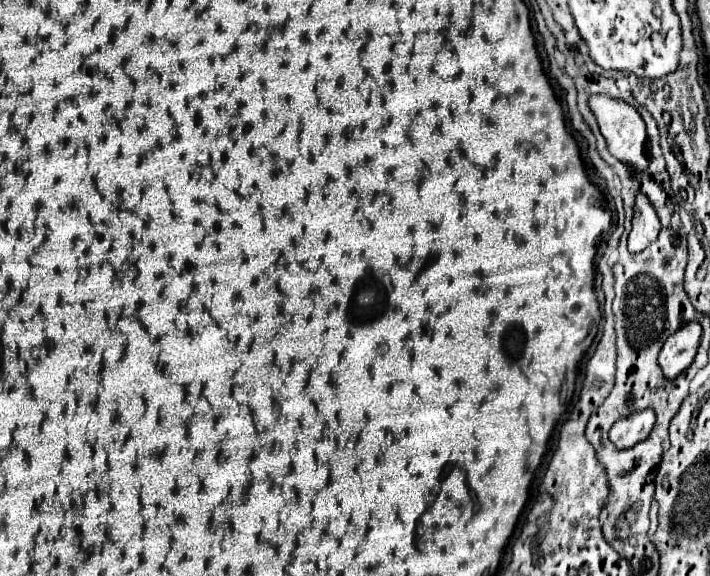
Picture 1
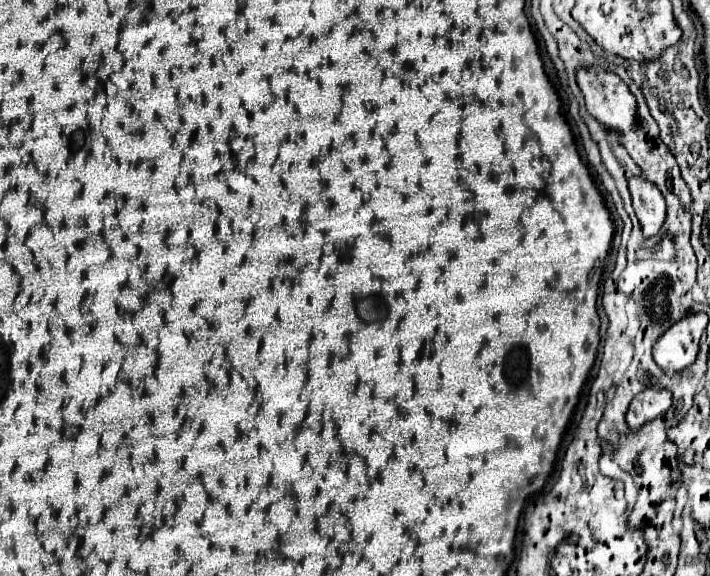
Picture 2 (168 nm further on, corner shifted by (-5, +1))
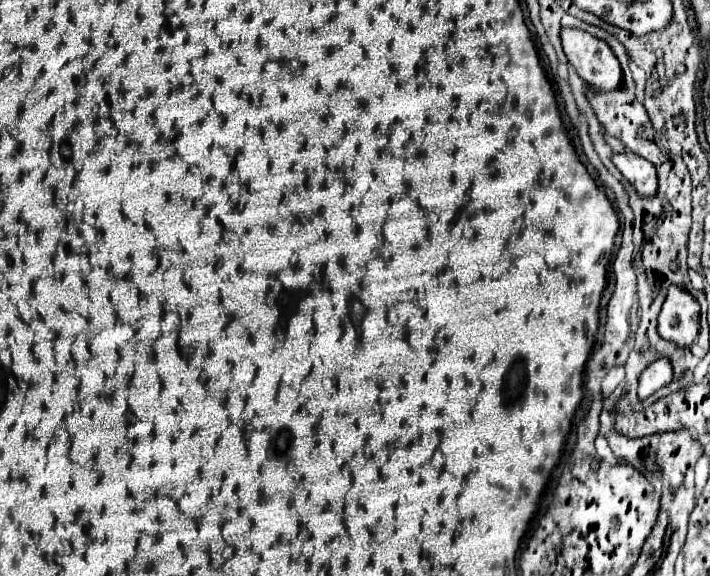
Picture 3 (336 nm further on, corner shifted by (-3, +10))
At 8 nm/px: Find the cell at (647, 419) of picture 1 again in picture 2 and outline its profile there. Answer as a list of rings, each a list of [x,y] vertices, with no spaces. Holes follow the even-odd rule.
[[[646,387],[630,403],[630,409],[626,415],[628,427],[630,429],[642,427],[646,421],[652,421],[654,417],[666,413],[670,405],[672,405],[672,393],[668,389]]]

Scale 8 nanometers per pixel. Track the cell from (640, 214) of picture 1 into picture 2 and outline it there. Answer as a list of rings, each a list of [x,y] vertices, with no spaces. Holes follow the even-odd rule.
[[[632,177],[628,181],[628,191],[644,235],[652,237],[662,227],[666,217],[666,201],[660,189],[644,177]]]

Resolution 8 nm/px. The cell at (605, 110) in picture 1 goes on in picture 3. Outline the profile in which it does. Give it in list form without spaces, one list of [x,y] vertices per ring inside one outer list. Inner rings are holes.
[[[562,28],[562,48],[578,76],[594,90],[612,92],[622,86],[622,68],[604,40],[576,28]]]

